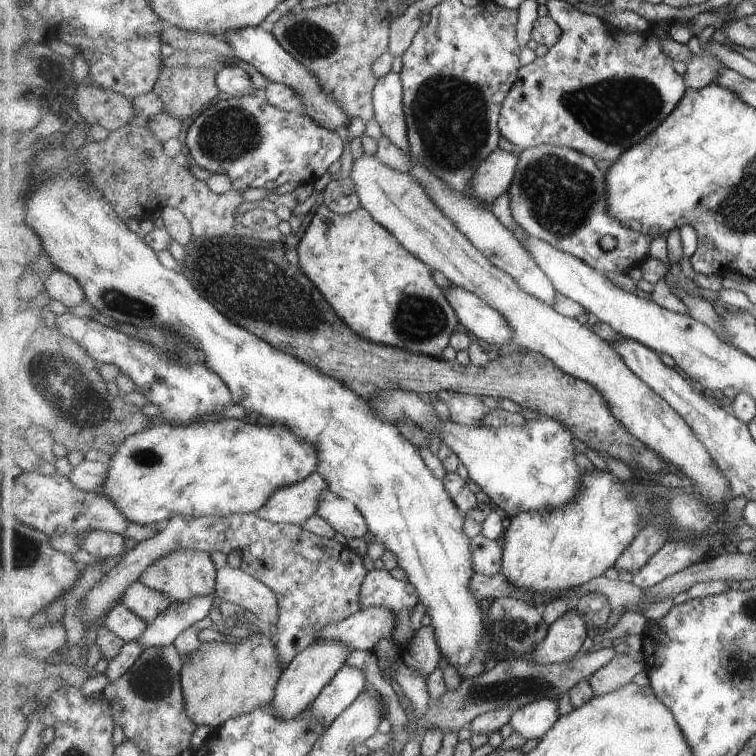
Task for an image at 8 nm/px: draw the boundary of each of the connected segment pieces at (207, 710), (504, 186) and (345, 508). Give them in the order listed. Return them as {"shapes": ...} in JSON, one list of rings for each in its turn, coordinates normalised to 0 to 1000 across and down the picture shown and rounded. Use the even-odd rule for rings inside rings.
{"shapes":[[[[336,832],[332,841],[311,851],[306,847],[269,849],[261,862],[241,870],[239,902],[247,947],[253,947],[261,960],[291,964],[302,952],[356,934],[364,926],[366,905],[377,886],[372,886],[365,848],[349,832]]],[[[657,198],[631,222],[626,233],[626,262],[649,271],[657,261],[672,257],[687,222],[687,206],[681,201]]],[[[438,649],[430,653],[430,659],[425,659],[425,675],[419,677],[419,681],[430,685],[433,690],[438,690],[438,696],[459,713],[487,714],[489,710],[487,692],[472,668]]]]}

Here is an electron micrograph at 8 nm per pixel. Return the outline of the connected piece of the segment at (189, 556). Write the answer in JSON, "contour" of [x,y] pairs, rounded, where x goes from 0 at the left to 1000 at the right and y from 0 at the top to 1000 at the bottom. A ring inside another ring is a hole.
{"contour":[[[231,728],[224,735],[216,735],[213,741],[202,743],[200,749],[185,762],[185,769],[202,780],[221,786],[229,796],[247,796],[261,788],[276,788],[284,783],[287,767],[287,751],[274,729]]]}

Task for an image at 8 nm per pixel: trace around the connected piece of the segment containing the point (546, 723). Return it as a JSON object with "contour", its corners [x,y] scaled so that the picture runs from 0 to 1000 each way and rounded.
{"contour":[[[721,921],[721,923],[710,923],[708,929],[694,931],[676,948],[677,966],[696,979],[717,978],[721,970],[725,970],[741,954],[738,926],[739,922]]]}

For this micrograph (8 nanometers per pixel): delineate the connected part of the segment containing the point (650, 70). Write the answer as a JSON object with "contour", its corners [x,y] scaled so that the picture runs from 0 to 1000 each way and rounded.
{"contour":[[[728,3],[722,11],[745,37],[745,48],[731,63],[725,63],[722,73],[688,90],[688,102],[667,132],[660,161],[663,177],[684,198],[729,190],[758,196],[788,212],[813,214],[861,179],[905,132],[910,118],[905,99],[896,98],[896,87],[877,69],[874,50],[858,40],[827,42],[749,4]]]}

